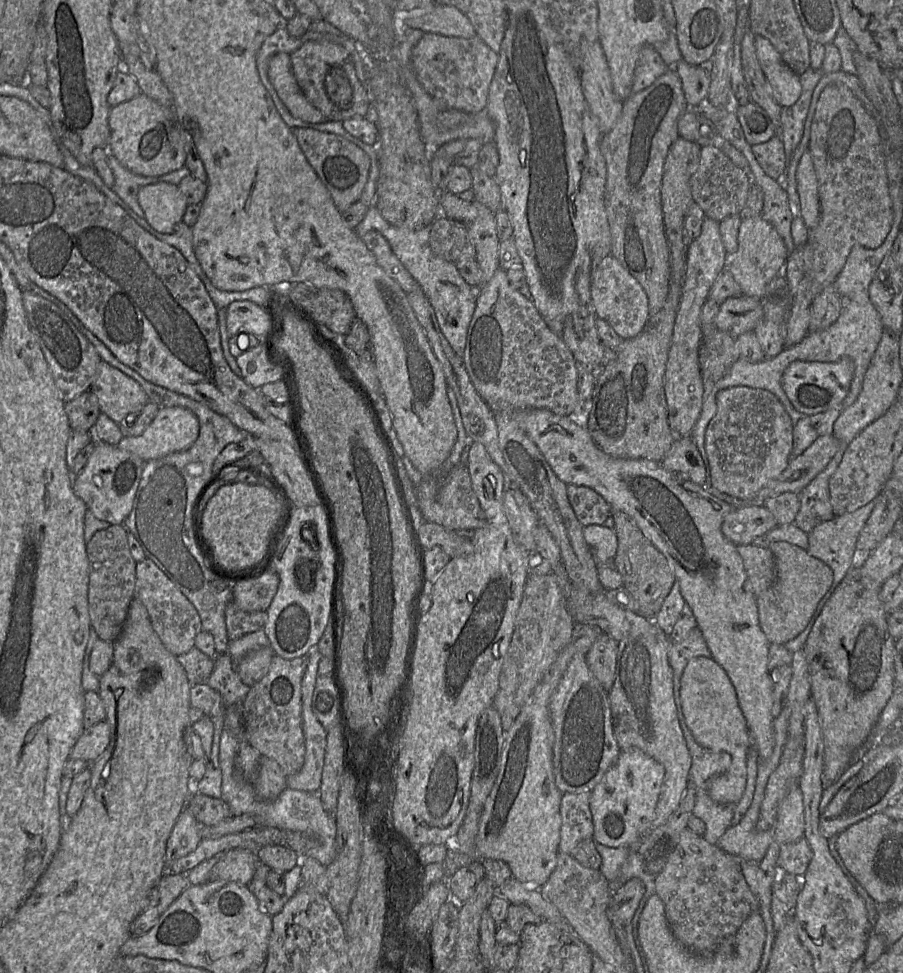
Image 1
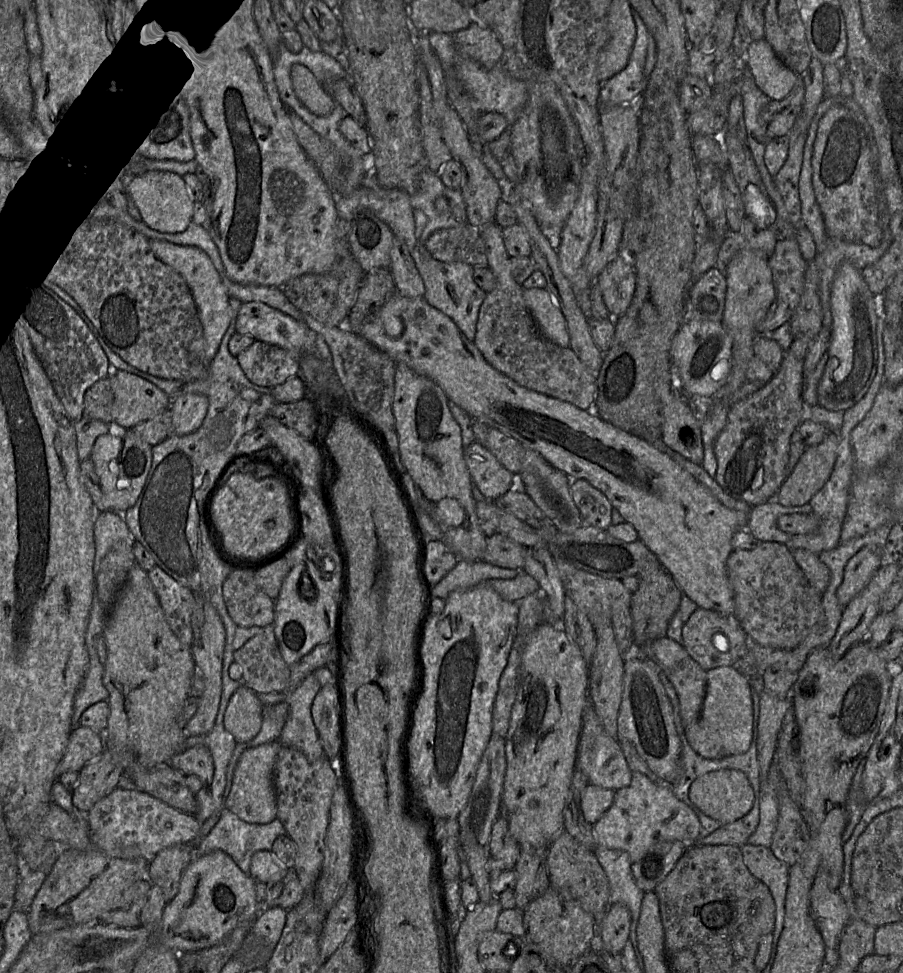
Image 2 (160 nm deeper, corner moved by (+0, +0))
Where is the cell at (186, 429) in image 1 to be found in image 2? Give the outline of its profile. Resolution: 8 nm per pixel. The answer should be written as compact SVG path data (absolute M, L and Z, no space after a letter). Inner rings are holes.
M187 393L171 398L172 435L187 435L199 429L209 407L204 394Z

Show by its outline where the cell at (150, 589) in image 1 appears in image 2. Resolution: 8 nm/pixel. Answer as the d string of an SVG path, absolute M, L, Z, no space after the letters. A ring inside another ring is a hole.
M157 565L149 570L147 575L169 627L183 645L190 647L191 615L195 608L195 595Z

